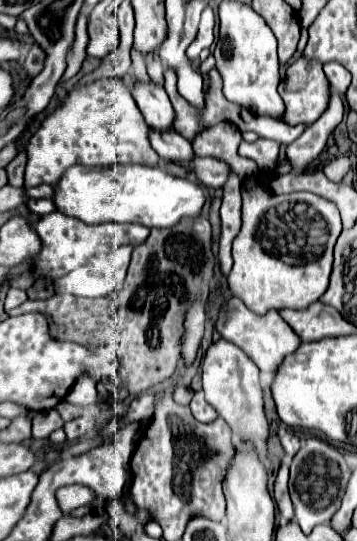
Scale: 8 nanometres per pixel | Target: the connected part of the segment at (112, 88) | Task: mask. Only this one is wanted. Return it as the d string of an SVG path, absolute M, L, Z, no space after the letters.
M121 78L103 79L73 89L67 103L41 123L27 147L25 187L55 183L71 165L109 167L115 163L139 163L159 167L159 159L149 141L149 127L129 89Z

